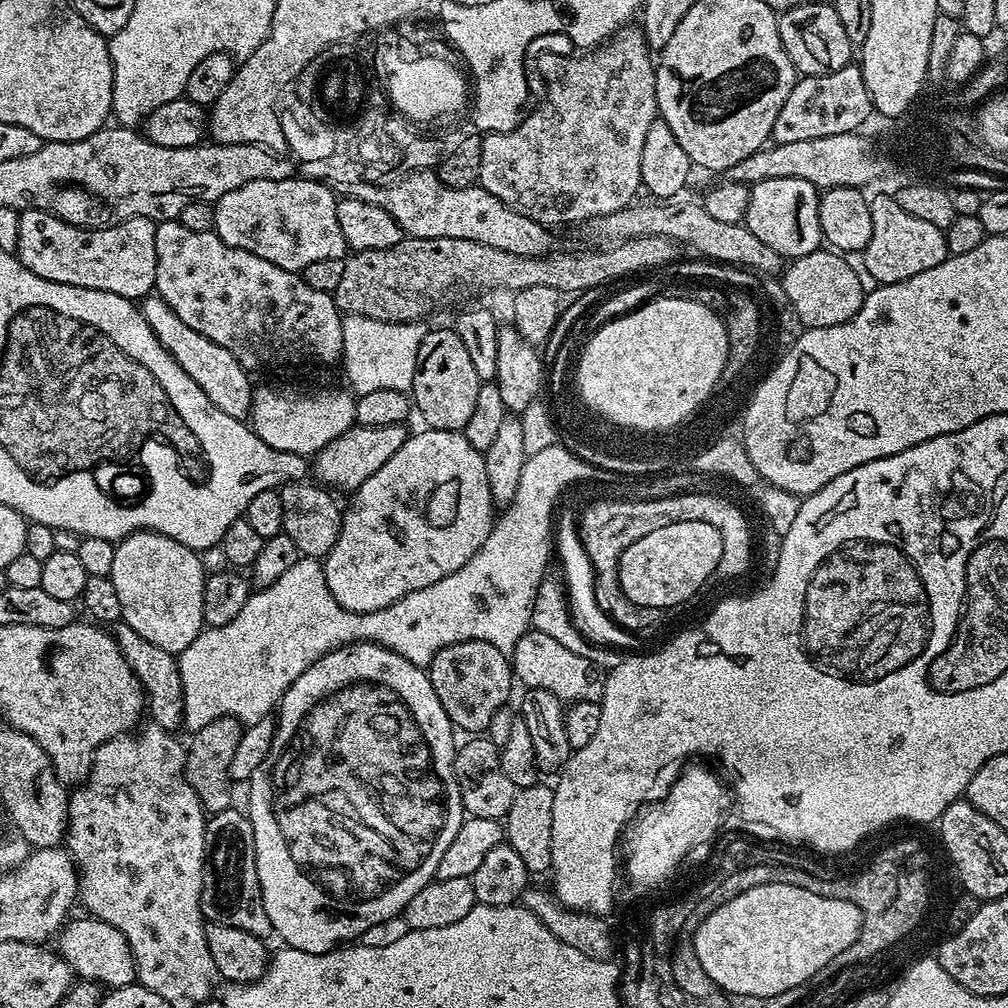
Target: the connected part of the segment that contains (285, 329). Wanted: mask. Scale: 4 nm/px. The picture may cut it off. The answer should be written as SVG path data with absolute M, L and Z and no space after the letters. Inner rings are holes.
M179 219L162 220L157 223L154 246L156 247L155 295L164 299L166 306L170 306L170 310L174 310L174 314L178 314L178 318L182 318L186 326L190 326L190 330L198 330L198 334L210 338L210 342L218 342L218 346L230 350L230 354L238 358L242 367L255 370L255 368L288 368L291 364L332 364L335 360L337 363L343 357L344 316L339 306L336 305L333 293L314 290L306 286L306 282L299 274L286 270L282 266L274 266L274 262L266 262L266 258L258 258L258 254L250 254L250 250L226 246L226 242L222 242L222 238L214 230L211 232L186 230L186 226L182 226Z

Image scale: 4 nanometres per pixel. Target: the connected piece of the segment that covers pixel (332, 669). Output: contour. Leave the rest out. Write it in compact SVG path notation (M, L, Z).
M353 642L347 644L344 648L327 652L322 658L318 658L318 662L314 662L314 666L310 666L310 670L298 674L295 682L284 691L284 697L282 697L279 702L278 715L275 717L275 721L276 736L272 740L272 749L266 754L262 766L258 766L258 770L246 784L246 788L248 788L248 808L246 807L246 815L254 830L256 873L258 874L258 882L262 890L262 902L266 906L266 914L270 914L273 933L275 933L277 937L280 935L281 938L284 939L281 941L289 948L306 950L310 954L322 954L323 952L331 952L333 948L347 945L349 942L359 941L360 936L366 934L366 930L370 930L370 926L374 926L378 922L386 922L386 918L394 918L395 916L401 915L406 906L406 902L410 902L410 898L414 898L414 894L418 894L418 890L422 890L422 886L429 884L435 877L438 862L442 862L442 854L446 854L446 846L450 846L450 842L454 842L454 834L458 834L458 826L466 819L466 813L460 804L460 795L458 794L456 775L454 774L458 740L452 737L454 726L450 722L446 710L442 710L442 702L438 702L438 694L434 694L434 686L430 686L430 678L428 677L427 671L418 666L414 666L414 662L402 658L402 654L394 654L389 648L383 648L380 644L369 644L367 642Z

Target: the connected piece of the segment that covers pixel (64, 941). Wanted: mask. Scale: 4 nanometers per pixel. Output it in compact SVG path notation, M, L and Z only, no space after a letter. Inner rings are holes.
M95 918L83 919L69 919L58 933L59 954L73 973L81 981L92 981L108 990L137 983L136 963L122 930L114 930L114 926Z

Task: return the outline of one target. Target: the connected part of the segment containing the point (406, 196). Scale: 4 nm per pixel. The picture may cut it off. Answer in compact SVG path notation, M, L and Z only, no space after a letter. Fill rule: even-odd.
M421 170L399 177L397 184L369 184L363 180L347 185L347 195L374 206L382 206L386 214L398 222L405 237L466 238L494 246L519 256L546 256L553 251L552 236L547 227L506 206L485 188L451 188L436 177L435 171ZM385 187L385 188L384 188Z

